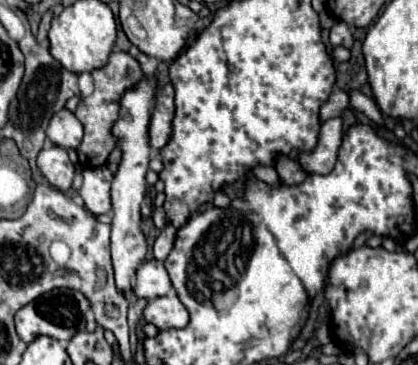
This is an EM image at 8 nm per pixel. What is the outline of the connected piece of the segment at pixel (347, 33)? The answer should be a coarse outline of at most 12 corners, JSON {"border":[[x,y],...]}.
{"border":[[335,21],[329,33],[333,47],[351,49],[353,37],[345,21]]}

